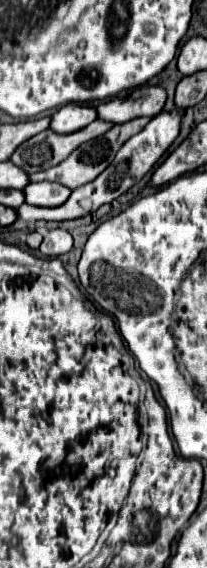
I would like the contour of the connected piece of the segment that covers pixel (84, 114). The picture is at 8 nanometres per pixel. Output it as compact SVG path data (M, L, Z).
M65 104L51 116L49 128L57 134L69 134L81 130L81 126L91 124L97 118L95 108L83 106L83 104Z

